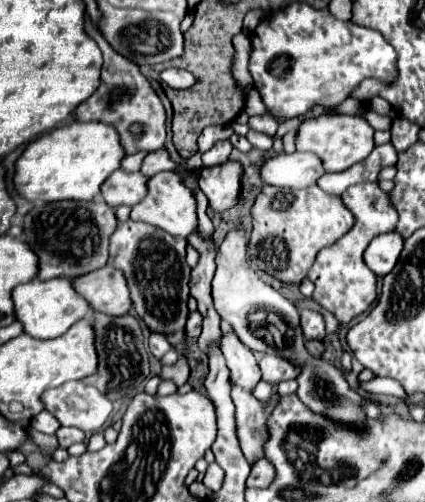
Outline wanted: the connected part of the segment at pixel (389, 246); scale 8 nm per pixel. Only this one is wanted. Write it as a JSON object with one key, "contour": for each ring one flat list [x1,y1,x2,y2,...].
{"contour":[[394,231,376,237,364,251,364,261,366,265,376,273,376,275,386,275,394,269,398,255,402,251,402,237]]}

